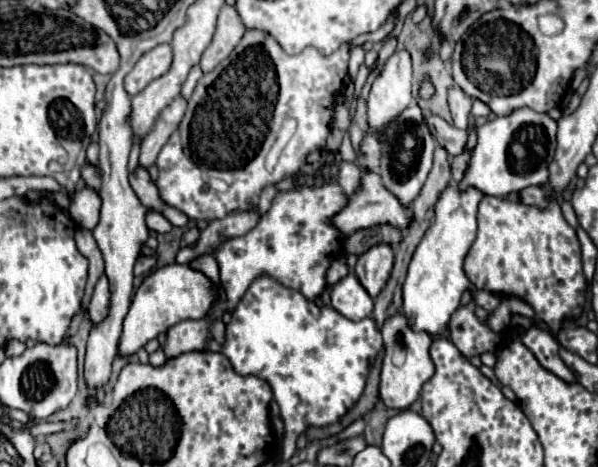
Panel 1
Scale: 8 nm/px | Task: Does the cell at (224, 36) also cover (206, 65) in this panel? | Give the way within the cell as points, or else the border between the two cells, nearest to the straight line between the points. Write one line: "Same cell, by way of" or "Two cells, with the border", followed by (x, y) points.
Same cell, by way of (213, 51)

